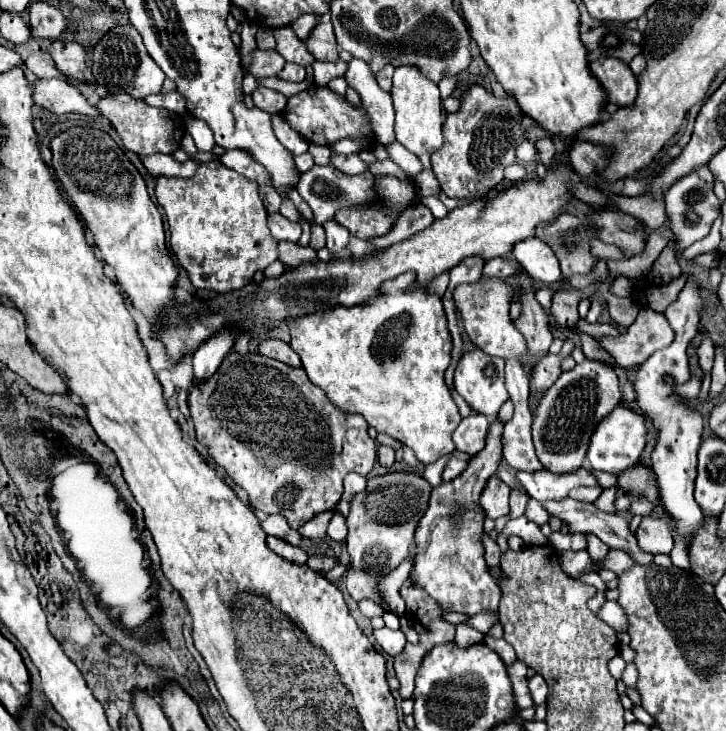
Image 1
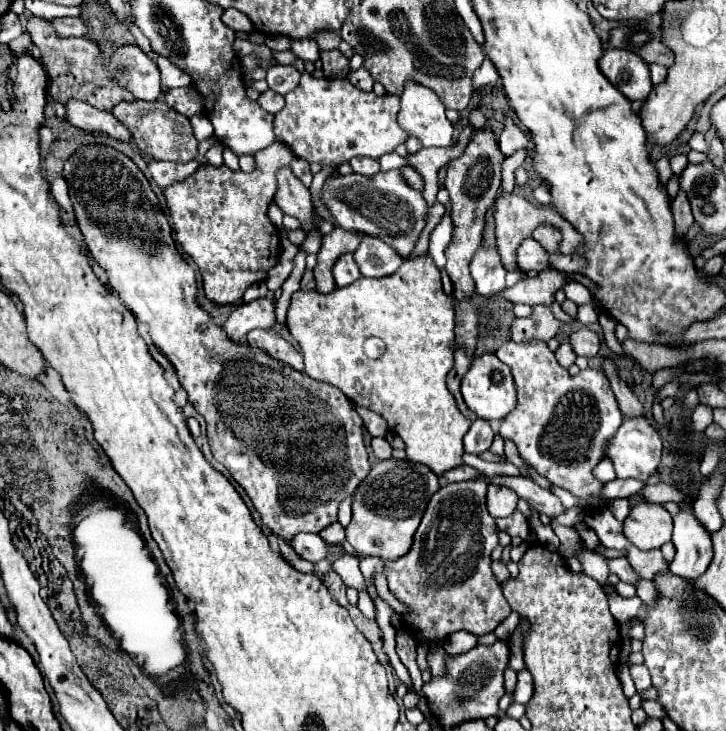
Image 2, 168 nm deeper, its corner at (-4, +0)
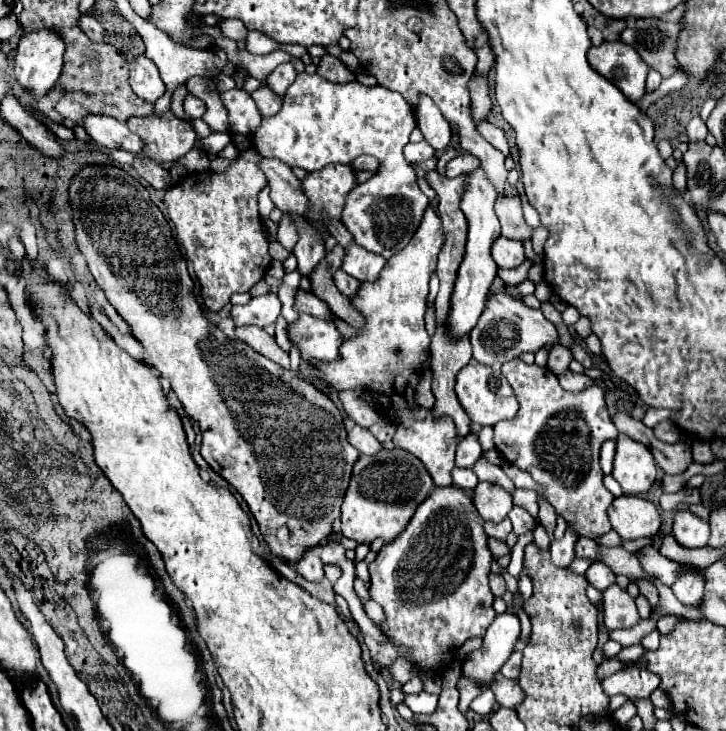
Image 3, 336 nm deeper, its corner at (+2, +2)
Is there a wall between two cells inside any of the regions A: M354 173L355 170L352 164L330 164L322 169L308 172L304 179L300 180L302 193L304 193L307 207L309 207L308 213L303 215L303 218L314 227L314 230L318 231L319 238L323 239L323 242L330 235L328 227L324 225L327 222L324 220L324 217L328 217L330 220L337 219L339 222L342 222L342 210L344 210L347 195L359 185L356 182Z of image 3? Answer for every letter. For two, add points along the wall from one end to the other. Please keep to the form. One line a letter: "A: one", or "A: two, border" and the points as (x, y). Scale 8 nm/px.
A: one

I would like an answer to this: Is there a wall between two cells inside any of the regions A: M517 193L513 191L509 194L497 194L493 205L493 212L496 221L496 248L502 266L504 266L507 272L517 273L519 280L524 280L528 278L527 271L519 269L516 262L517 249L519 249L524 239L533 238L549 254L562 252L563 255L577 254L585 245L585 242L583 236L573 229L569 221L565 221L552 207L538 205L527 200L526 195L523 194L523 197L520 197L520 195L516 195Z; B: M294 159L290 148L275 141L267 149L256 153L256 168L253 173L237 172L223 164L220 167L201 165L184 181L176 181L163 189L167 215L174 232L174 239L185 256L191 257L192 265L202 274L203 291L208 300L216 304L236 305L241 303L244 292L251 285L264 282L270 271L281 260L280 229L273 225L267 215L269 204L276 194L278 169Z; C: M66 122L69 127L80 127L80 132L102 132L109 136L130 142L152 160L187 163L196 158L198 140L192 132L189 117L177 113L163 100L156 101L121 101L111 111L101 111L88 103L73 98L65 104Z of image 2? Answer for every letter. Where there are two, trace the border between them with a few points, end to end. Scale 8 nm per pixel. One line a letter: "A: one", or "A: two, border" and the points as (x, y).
A: two, border (531, 237), (531, 233), (540, 224), (553, 224), (561, 233), (559, 251)
B: one
C: two, border (111, 113), (127, 128), (131, 142)

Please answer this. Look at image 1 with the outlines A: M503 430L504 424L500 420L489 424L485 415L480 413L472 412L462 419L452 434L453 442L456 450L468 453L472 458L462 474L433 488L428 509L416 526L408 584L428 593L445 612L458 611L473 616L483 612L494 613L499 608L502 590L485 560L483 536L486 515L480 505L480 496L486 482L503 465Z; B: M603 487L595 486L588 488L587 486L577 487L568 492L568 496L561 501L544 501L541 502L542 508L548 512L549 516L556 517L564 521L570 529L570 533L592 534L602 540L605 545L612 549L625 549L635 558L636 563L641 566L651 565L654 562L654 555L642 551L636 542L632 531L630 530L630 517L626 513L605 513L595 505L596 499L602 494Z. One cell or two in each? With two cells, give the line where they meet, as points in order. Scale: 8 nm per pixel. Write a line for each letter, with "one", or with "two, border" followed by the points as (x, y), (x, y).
A: two, border (489, 424), (484, 439), (484, 446), (471, 456)
B: two, border (567, 497), (570, 496), (576, 500), (594, 504)

